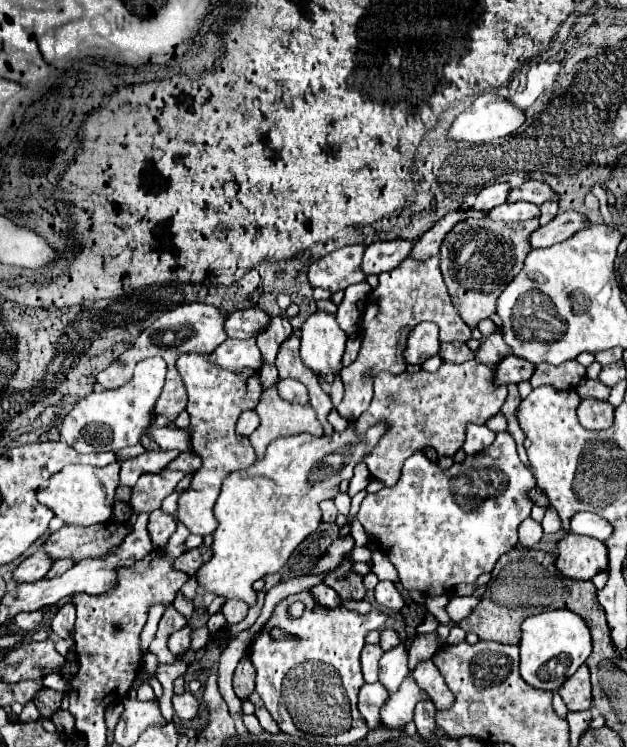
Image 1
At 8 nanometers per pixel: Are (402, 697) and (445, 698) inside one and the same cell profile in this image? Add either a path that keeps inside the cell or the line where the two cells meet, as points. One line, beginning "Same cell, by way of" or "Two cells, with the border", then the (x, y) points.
Two cells, with the border (413, 671), (417, 684), (431, 696), (432, 701)

